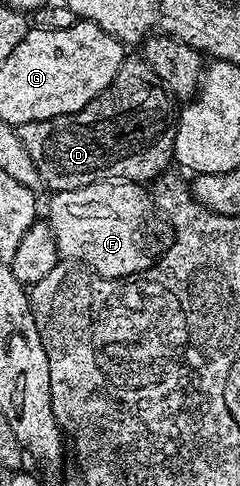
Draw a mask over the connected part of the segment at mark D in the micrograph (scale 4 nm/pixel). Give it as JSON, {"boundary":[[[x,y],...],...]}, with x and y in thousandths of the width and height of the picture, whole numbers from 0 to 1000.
{"boundary":[[[517,119],[488,158],[354,224],[313,237],[258,237],[188,249],[121,249],[75,255],[71,267],[104,315],[154,344],[163,374],[217,395],[325,389],[375,377],[450,372],[542,372],[592,379],[638,372],[700,350],[729,315],[729,247],[738,220],[692,179],[675,177],[646,148],[629,146],[592,119]]]}

